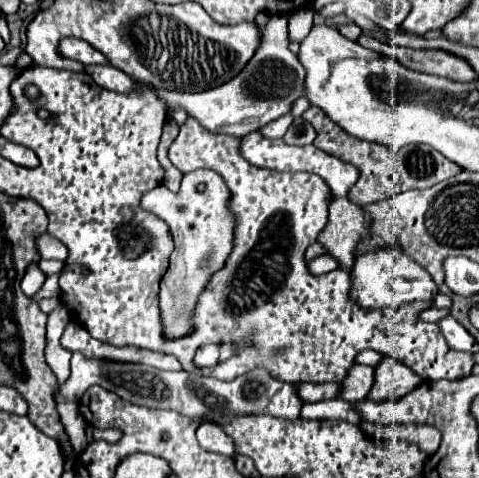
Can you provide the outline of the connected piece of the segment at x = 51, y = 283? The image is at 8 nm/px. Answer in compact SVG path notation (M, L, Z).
M61 272L48 276L41 288L41 290L33 296L32 300L40 301L43 298L58 297L60 289L58 289L58 280Z

